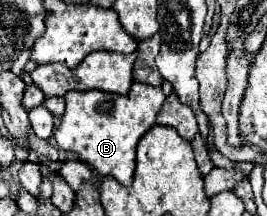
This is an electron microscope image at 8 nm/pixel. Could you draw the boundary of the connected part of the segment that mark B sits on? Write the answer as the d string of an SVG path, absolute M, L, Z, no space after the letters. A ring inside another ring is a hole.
M133 82L129 96L119 96L101 90L73 90L65 94L65 114L55 130L57 146L75 152L101 176L113 176L123 186L131 186L135 172L135 148L139 138L155 126L155 118L165 102L161 86Z

